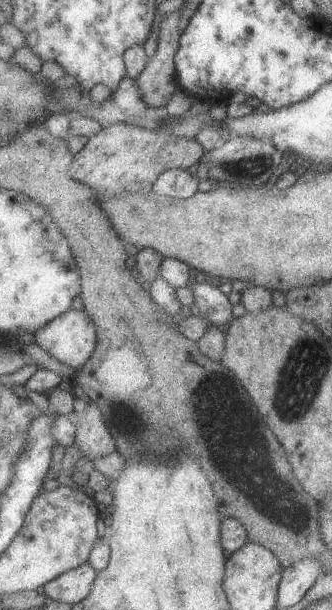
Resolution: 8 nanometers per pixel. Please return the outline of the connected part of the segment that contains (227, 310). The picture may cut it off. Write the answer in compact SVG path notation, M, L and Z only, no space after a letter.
M202 282L192 284L196 306L211 325L228 325L234 320L234 305L230 297L216 285Z

